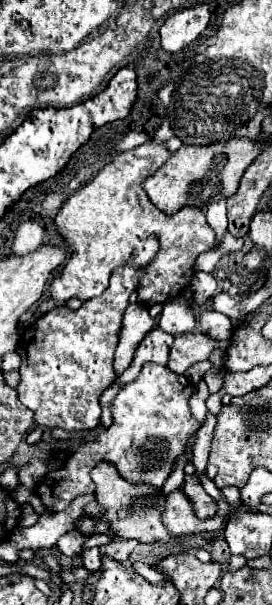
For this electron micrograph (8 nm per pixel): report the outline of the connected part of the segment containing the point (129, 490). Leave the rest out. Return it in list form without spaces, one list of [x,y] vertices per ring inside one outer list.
[[[99,463],[91,469],[91,481],[95,483],[95,497],[101,507],[105,507],[105,521],[111,523],[111,533],[125,537],[125,539],[137,539],[139,543],[169,543],[169,541],[179,541],[181,537],[171,537],[163,523],[161,523],[161,513],[163,513],[163,495],[161,489],[155,487],[143,487],[143,485],[129,485],[123,477],[119,477],[117,469],[111,463]]]

